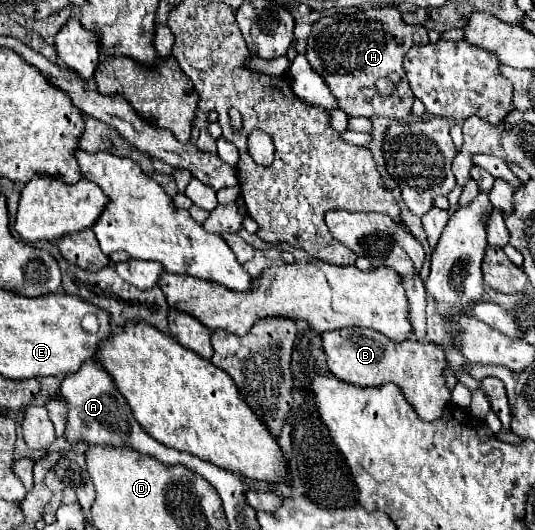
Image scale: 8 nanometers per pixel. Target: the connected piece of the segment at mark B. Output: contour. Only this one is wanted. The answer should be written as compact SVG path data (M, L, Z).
M341 328L323 332L321 346L327 354L329 372L335 378L363 388L393 382L401 388L405 400L415 408L421 420L431 422L441 418L443 410L451 402L451 390L445 382L445 372L449 370L449 364L441 346L419 340L393 342L371 328Z

